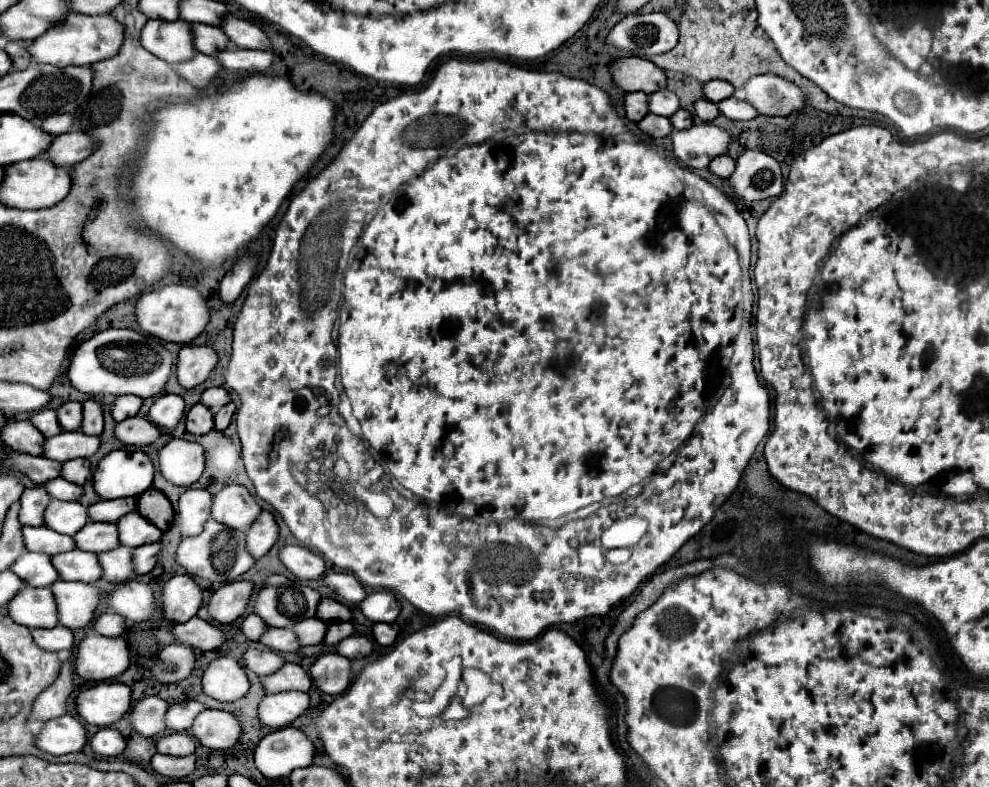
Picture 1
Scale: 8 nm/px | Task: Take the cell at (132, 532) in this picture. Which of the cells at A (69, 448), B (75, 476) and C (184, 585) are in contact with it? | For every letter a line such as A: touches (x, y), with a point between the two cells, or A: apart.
A: apart
B: apart
C: apart

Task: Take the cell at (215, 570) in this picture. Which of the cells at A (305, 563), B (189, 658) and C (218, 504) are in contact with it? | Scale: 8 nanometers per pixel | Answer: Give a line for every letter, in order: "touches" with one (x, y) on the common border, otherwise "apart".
A: apart
B: apart
C: touches (227, 526)

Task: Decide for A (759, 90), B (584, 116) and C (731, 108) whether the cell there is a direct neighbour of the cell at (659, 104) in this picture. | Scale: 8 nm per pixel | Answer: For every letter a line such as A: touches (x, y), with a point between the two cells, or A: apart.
A: apart
B: apart
C: apart

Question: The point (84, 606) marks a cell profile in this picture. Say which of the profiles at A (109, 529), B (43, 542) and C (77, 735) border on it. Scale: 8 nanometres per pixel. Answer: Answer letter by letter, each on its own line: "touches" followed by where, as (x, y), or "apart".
A: apart
B: apart
C: apart

